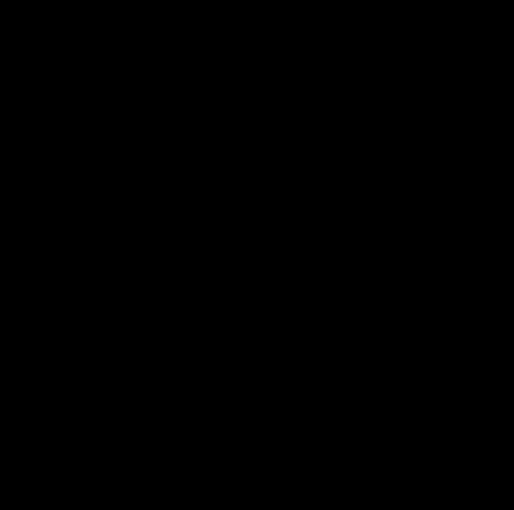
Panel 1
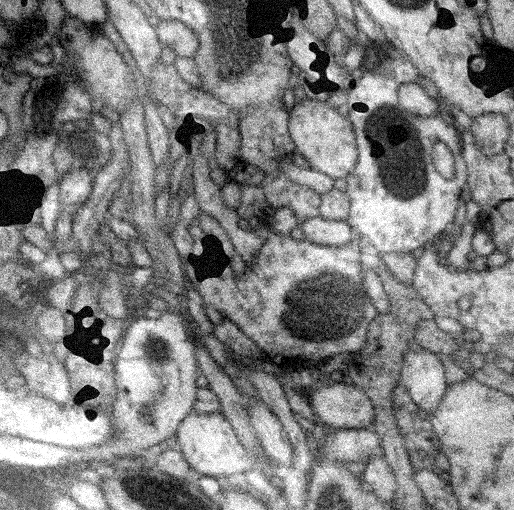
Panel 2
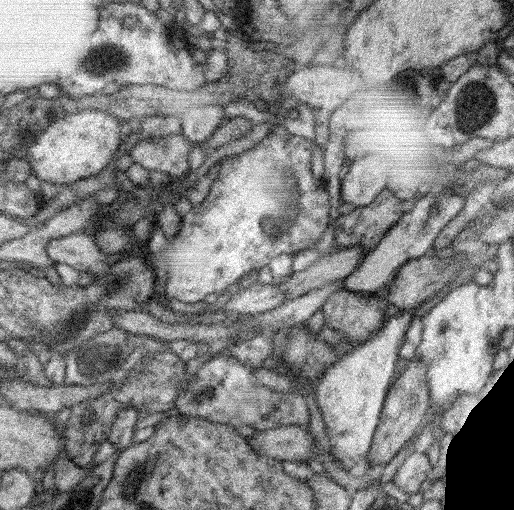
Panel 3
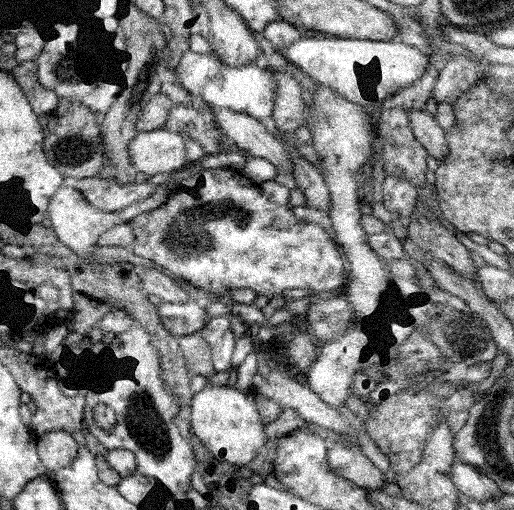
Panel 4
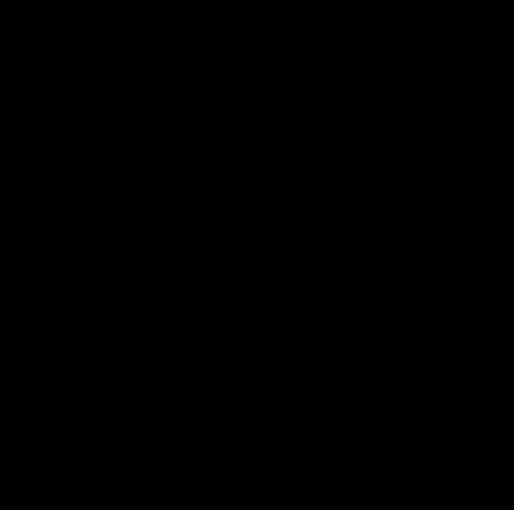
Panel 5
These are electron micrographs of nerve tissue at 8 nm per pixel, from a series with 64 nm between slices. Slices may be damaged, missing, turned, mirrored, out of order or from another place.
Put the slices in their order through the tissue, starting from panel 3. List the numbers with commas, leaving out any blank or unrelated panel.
3, 4, 2

